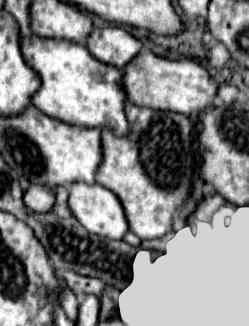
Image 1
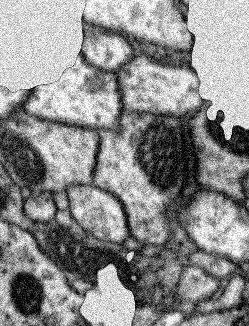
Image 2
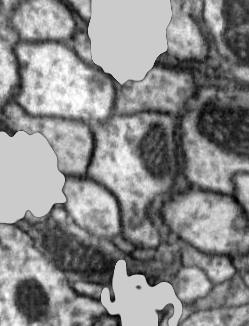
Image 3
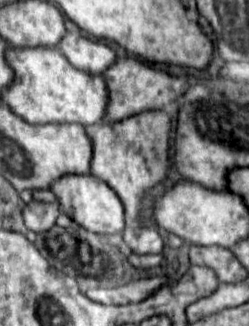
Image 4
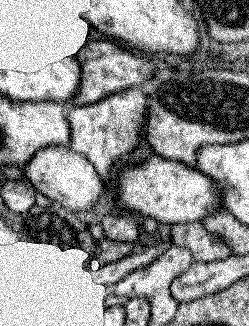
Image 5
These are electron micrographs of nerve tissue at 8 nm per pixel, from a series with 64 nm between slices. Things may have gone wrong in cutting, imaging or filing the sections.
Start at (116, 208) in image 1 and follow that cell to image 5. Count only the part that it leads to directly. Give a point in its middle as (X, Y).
(67, 177)

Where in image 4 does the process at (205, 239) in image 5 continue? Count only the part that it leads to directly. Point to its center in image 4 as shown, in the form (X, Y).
(227, 268)

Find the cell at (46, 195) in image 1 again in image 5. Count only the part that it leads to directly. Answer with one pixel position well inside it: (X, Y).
(20, 196)

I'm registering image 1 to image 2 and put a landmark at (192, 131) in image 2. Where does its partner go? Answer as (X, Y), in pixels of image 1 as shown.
(190, 128)

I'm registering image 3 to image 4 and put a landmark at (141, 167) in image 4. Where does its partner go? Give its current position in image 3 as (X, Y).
(137, 165)

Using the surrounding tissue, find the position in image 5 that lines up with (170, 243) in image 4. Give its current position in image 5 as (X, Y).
(152, 223)

